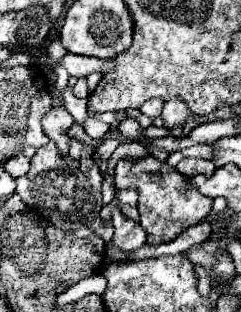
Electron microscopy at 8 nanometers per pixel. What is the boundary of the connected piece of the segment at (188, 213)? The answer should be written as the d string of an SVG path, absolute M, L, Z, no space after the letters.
M152 154L142 156L134 162L120 160L116 164L114 172L116 188L138 188L138 211L140 215L140 226L146 230L147 242L149 244L160 244L166 240L174 240L178 232L182 232L186 226L192 226L200 222L204 216L212 210L212 200L202 196L196 188L192 188L186 178L166 162L162 164Z

